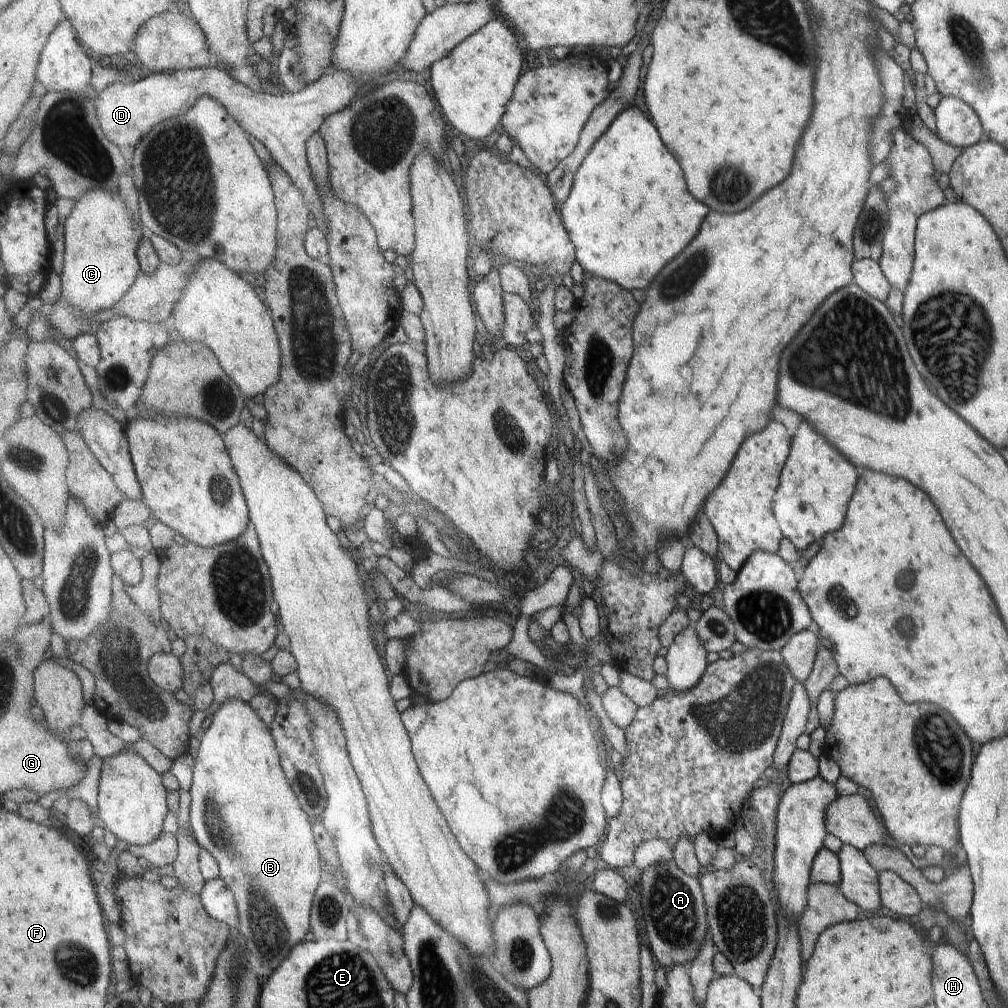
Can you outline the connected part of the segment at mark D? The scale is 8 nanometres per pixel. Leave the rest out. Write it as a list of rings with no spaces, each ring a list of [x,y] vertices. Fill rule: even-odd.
[[[214,64],[204,69],[187,69],[182,71],[169,71],[162,73],[140,74],[140,80],[133,83],[115,83],[106,88],[100,95],[93,99],[98,117],[111,142],[124,151],[131,152],[135,146],[142,142],[141,138],[153,130],[155,124],[164,120],[175,118],[185,114],[202,96],[212,96],[218,100],[239,121],[244,129],[261,142],[271,154],[272,158],[279,163],[285,172],[294,180],[303,192],[303,196],[313,212],[313,224],[326,229],[326,217],[322,212],[322,202],[313,178],[311,165],[308,160],[307,140],[319,131],[326,122],[327,117],[347,108],[355,98],[357,89],[362,84],[356,81],[348,72],[333,70],[331,74],[323,76],[318,81],[309,83],[305,90],[300,93],[285,92],[281,95],[270,95],[261,91],[255,92],[246,87],[242,82],[232,77],[227,71],[219,70]]]

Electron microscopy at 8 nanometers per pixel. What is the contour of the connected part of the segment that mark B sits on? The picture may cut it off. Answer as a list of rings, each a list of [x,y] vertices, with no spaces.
[[[230,698],[227,699],[215,712],[212,713],[212,723],[210,727],[201,733],[201,740],[198,745],[198,753],[196,754],[196,763],[194,766],[194,783],[190,788],[192,794],[192,805],[190,808],[190,824],[195,833],[196,839],[203,849],[207,849],[221,864],[221,878],[227,882],[227,886],[235,892],[237,904],[239,904],[239,922],[236,932],[241,934],[244,943],[242,948],[249,950],[249,957],[259,959],[262,964],[267,964],[272,970],[277,970],[279,964],[291,954],[293,946],[297,946],[299,942],[307,940],[309,930],[312,930],[311,924],[311,906],[315,893],[321,884],[323,878],[323,860],[319,856],[319,848],[313,836],[312,818],[305,812],[302,807],[294,788],[291,786],[290,779],[282,765],[281,755],[271,734],[270,727],[257,716],[257,712],[251,708],[250,702],[243,699]]]

